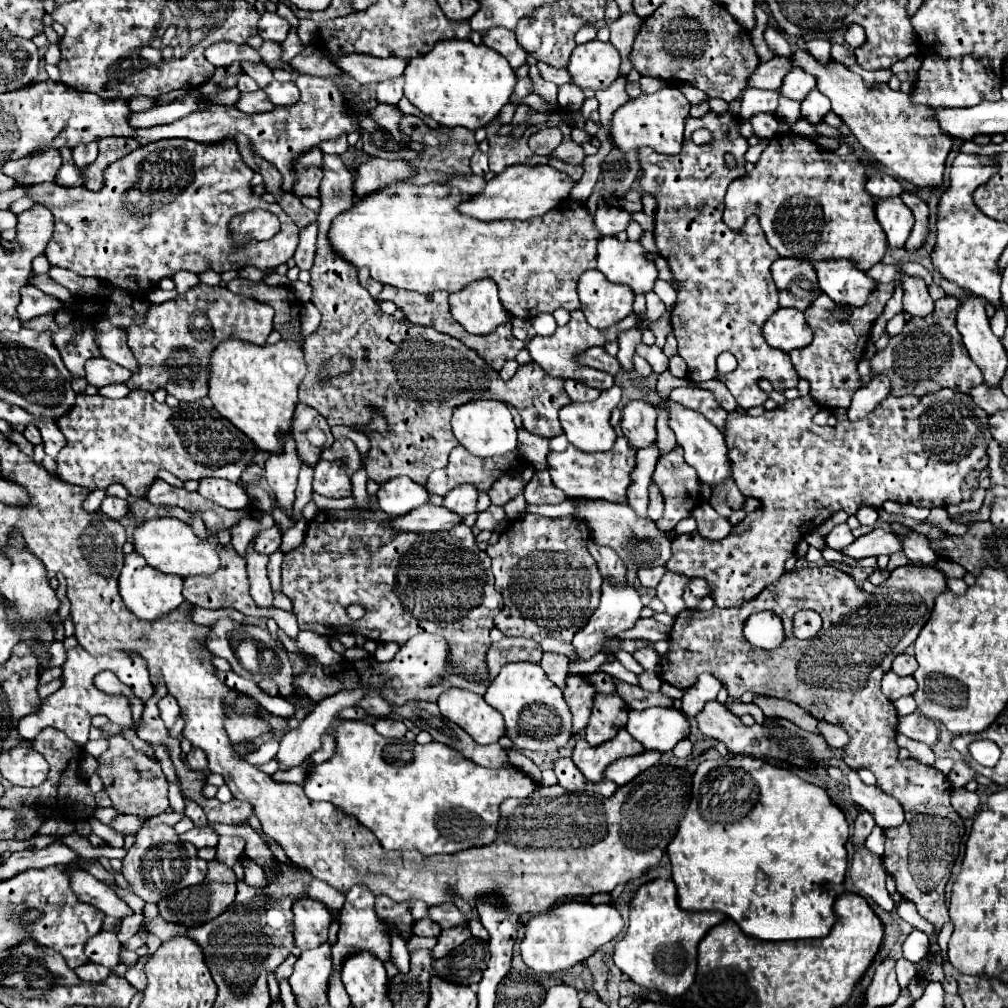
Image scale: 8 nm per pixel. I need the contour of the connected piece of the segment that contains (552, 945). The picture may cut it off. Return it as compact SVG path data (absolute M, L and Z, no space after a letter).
M584 901L562 903L548 913L534 915L528 921L526 935L520 943L522 959L536 973L558 973L586 961L598 947L612 941L622 927L624 921L614 905L592 905Z

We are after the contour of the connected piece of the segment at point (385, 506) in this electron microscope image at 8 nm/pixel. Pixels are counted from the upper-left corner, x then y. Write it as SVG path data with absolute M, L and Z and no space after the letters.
M394 477L388 483L380 485L378 507L386 511L390 517L402 517L420 505L430 503L430 493L424 485L412 481L410 477Z

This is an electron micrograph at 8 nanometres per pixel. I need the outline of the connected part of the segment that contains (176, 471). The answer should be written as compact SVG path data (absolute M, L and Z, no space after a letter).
M130 391L122 399L80 393L76 395L76 403L68 409L68 413L58 417L56 423L66 437L66 447L62 447L60 455L56 457L58 477L88 489L106 489L112 483L122 483L132 497L144 497L160 469L170 471L182 481L200 481L202 477L238 481L242 471L254 461L258 453L256 445L228 419L218 415L214 417L214 409L200 405L170 407L166 403L158 403L150 391Z

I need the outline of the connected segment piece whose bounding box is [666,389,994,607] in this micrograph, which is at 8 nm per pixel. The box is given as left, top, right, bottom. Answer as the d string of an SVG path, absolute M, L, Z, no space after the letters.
M940 389L940 391L934 391L934 393L926 393L922 397L916 397L916 395L904 395L904 397L894 397L894 395L888 395L882 403L878 403L878 407L874 411L870 411L870 415L866 415L864 419L858 419L858 421L850 421L850 419L844 419L840 421L838 425L830 427L830 425L816 425L812 421L812 417L821 409L821 407L810 399L808 395L806 397L798 397L798 399L792 399L792 401L786 401L782 407L776 407L772 411L764 411L762 415L758 417L750 417L748 413L728 413L728 427L726 427L726 445L730 447L730 461L734 463L734 481L738 485L738 489L746 495L746 497L756 497L762 501L762 507L760 511L756 513L750 513L746 515L746 519L738 525L732 527L730 535L722 541L710 541L706 537L702 537L698 531L692 531L692 533L684 533L684 535L678 535L672 539L672 557L670 561L666 563L668 569L672 571L682 571L690 577L704 577L710 585L712 585L712 597L716 601L718 607L738 607L746 601L750 601L752 597L756 597L762 589L766 589L768 585L776 583L782 575L784 575L784 563L786 559L790 559L796 551L796 545L798 541L812 529L820 527L828 517L832 517L832 513L836 511L846 511L848 515L856 515L860 505L868 505L868 507L882 507L884 501L896 501L896 503L908 503L908 505L916 505L916 507L944 507L944 505L958 505L962 503L962 495L960 495L960 485L964 481L966 475L970 475L972 471L980 471L980 469L986 469L988 467L988 445L990 441L994 439L992 433L990 433L990 415L980 409L978 405L974 405L972 397L968 393L960 393L960 391L952 391L952 389Z

